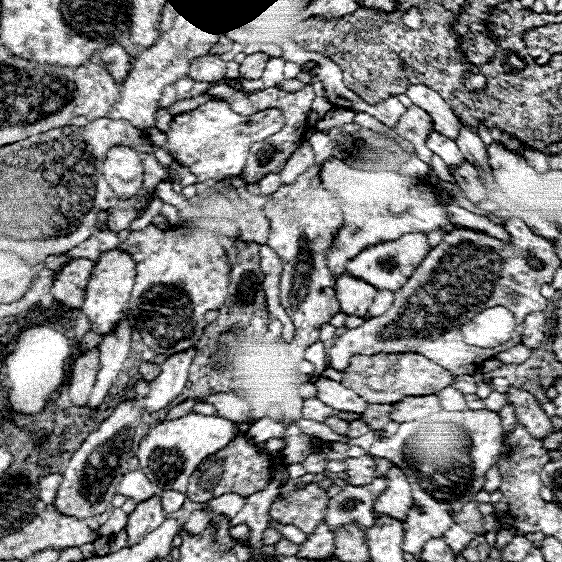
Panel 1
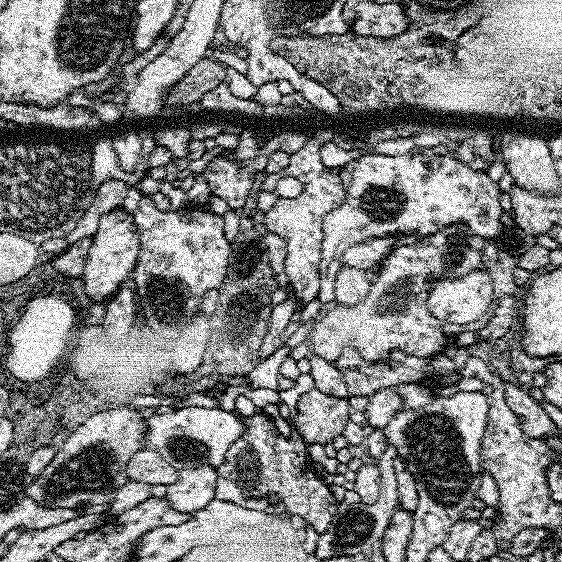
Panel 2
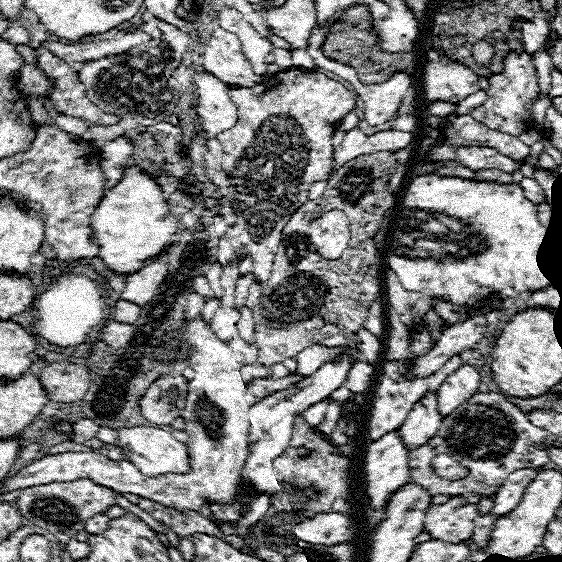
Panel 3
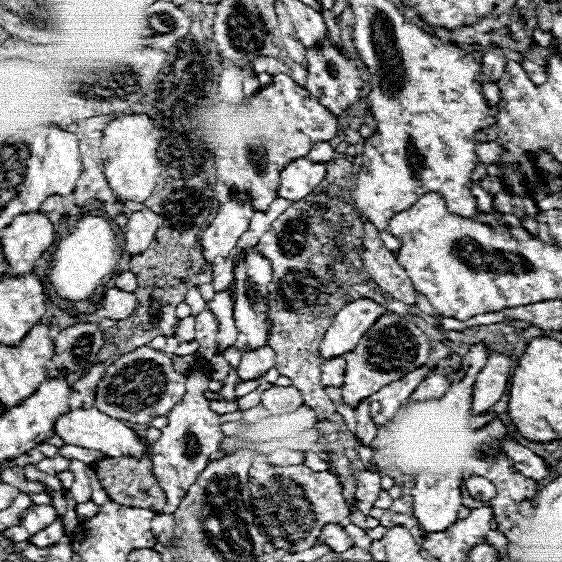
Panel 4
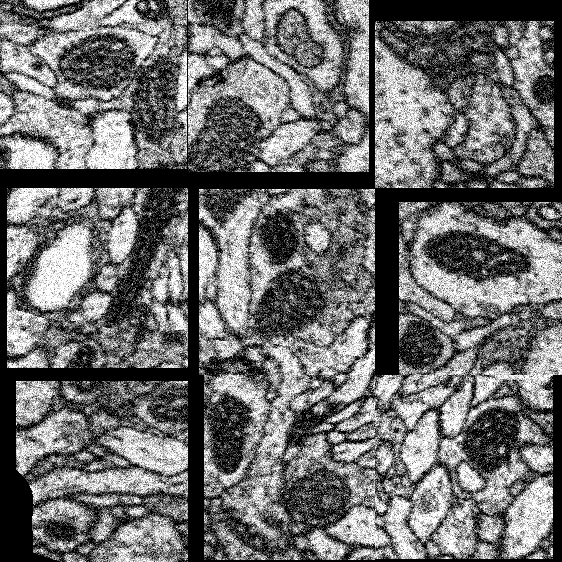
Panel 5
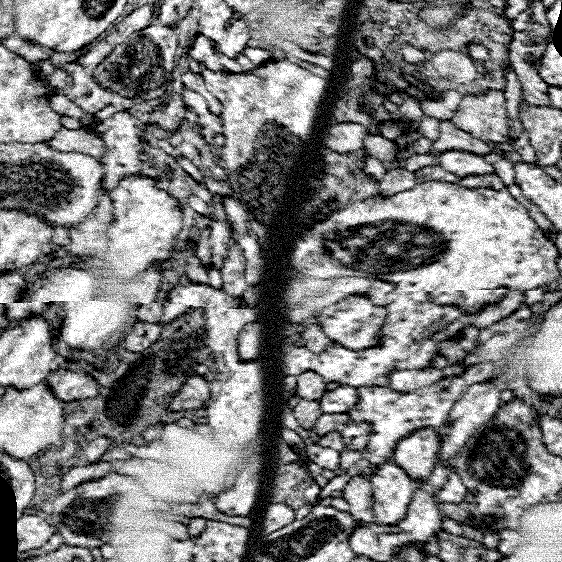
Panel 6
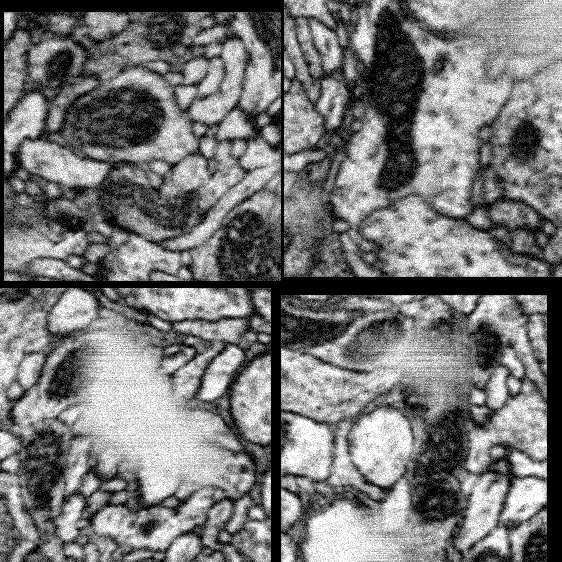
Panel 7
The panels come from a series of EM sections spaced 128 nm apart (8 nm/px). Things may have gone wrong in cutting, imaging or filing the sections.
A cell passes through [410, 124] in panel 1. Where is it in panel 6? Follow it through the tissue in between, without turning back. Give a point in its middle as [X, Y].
[348, 138]

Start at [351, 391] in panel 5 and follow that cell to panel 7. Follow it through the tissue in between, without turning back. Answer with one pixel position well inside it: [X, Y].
[79, 307]

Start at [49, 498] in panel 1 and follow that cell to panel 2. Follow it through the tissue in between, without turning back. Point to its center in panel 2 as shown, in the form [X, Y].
[40, 457]

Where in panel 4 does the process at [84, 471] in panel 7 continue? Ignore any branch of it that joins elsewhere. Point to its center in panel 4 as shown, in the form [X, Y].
[366, 431]

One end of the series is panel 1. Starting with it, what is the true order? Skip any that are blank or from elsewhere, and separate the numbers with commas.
1, 2, 6, 3, 5, 4, 7

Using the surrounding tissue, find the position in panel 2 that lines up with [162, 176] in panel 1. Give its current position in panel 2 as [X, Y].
[164, 146]

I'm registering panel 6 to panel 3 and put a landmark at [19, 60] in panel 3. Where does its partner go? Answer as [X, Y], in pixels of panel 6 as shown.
[13, 65]

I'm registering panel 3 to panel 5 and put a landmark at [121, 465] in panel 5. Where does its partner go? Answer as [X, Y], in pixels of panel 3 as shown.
[110, 457]

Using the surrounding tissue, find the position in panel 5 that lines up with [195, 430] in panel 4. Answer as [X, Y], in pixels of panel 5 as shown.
[236, 435]

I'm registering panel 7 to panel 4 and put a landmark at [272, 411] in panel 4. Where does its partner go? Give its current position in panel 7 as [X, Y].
[268, 152]

